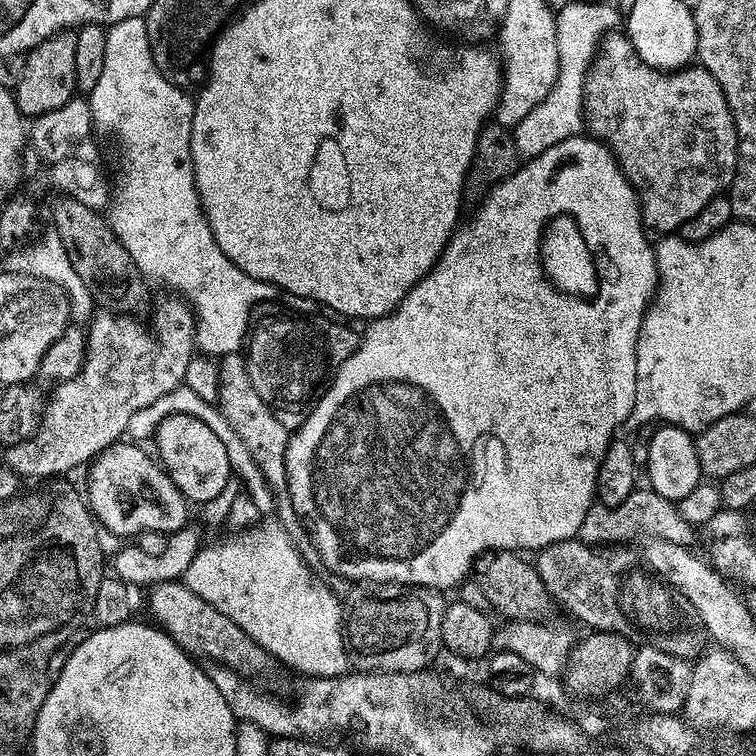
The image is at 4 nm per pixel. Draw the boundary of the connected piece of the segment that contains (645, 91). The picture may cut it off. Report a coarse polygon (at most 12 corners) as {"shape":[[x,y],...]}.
{"shape":[[600,42],[584,123],[679,233],[734,178],[736,127],[699,66]]}

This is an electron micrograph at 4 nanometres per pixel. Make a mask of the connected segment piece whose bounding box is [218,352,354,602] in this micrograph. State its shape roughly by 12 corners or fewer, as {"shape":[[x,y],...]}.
{"shape":[[240,352],[219,357],[218,407],[272,491],[274,519],[340,601],[353,581],[322,562],[290,502],[290,429],[258,398]]}

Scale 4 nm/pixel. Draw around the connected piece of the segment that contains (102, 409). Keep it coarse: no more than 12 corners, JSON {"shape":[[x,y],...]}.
{"shape":[[172,294],[156,332],[100,310],[74,378],[35,436],[20,478],[87,465],[130,418],[183,385],[196,314]]}

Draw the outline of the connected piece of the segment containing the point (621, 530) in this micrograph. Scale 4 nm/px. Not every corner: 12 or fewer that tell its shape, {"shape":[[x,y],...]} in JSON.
{"shape":[[637,487],[618,506],[592,503],[579,539],[641,538],[692,546],[697,529],[675,503]]}

